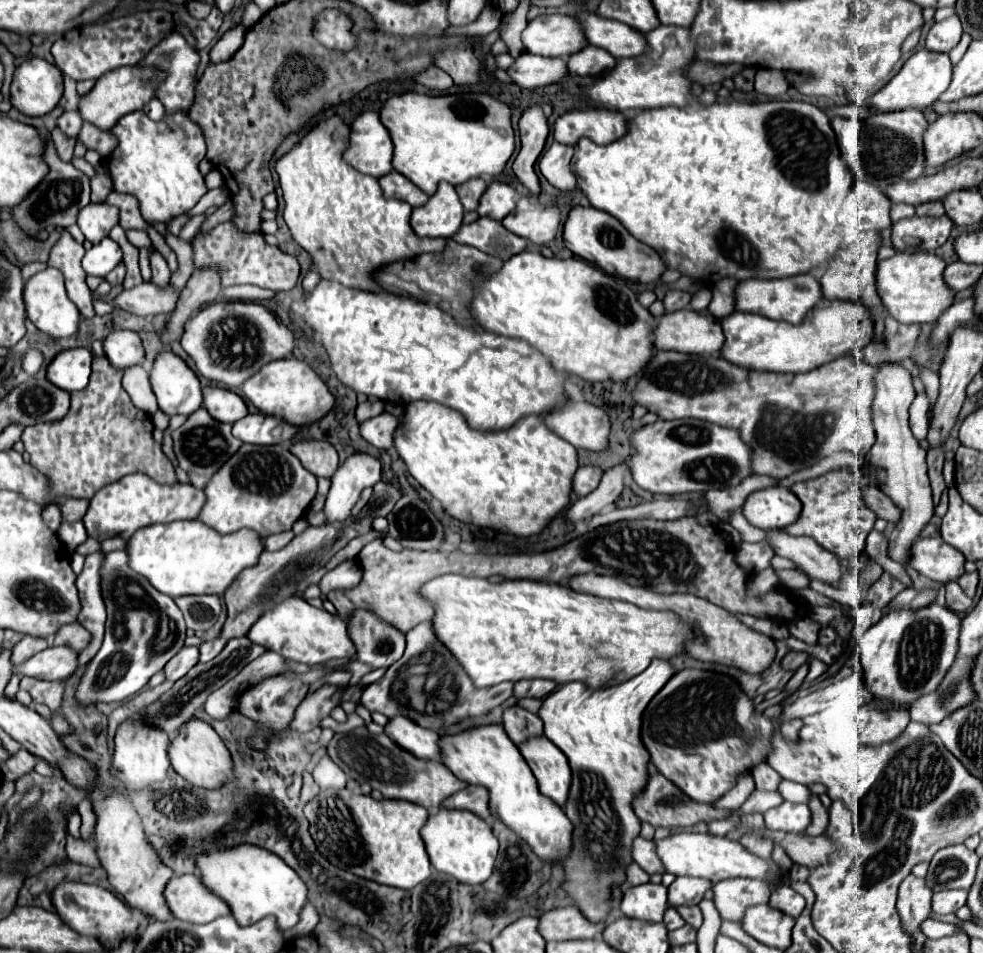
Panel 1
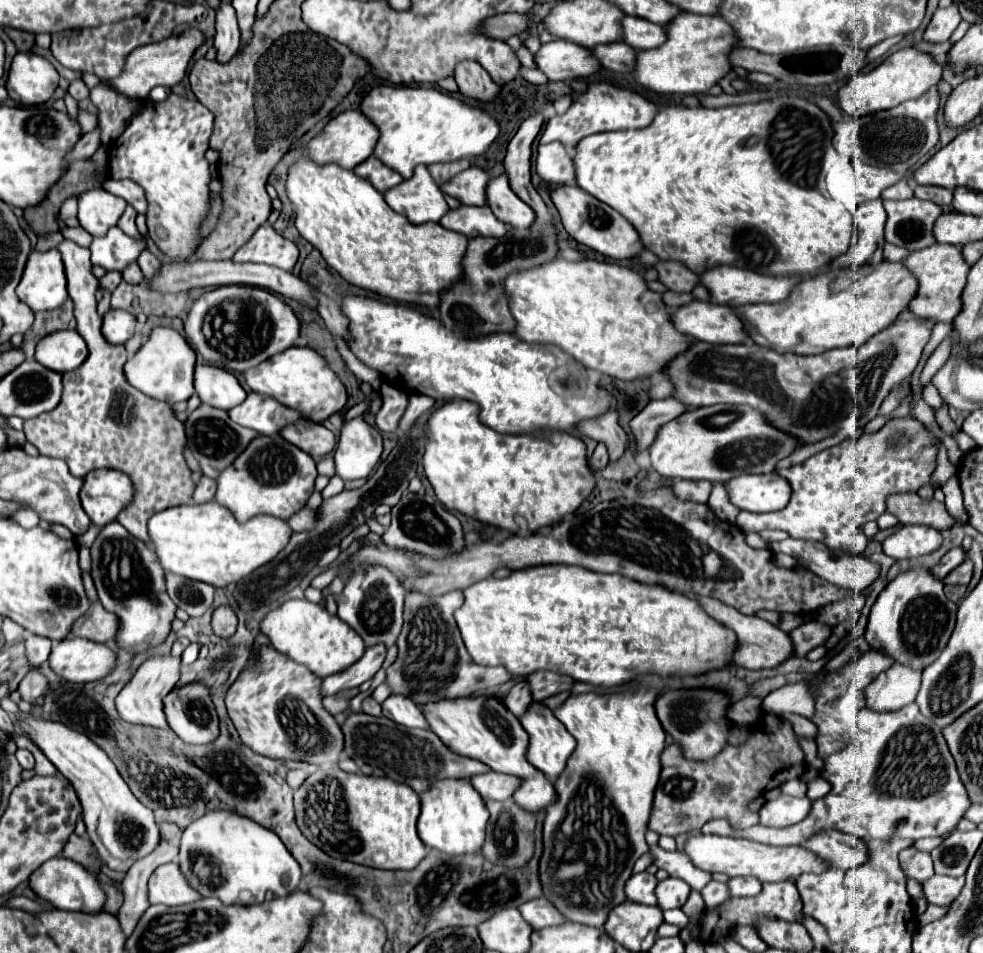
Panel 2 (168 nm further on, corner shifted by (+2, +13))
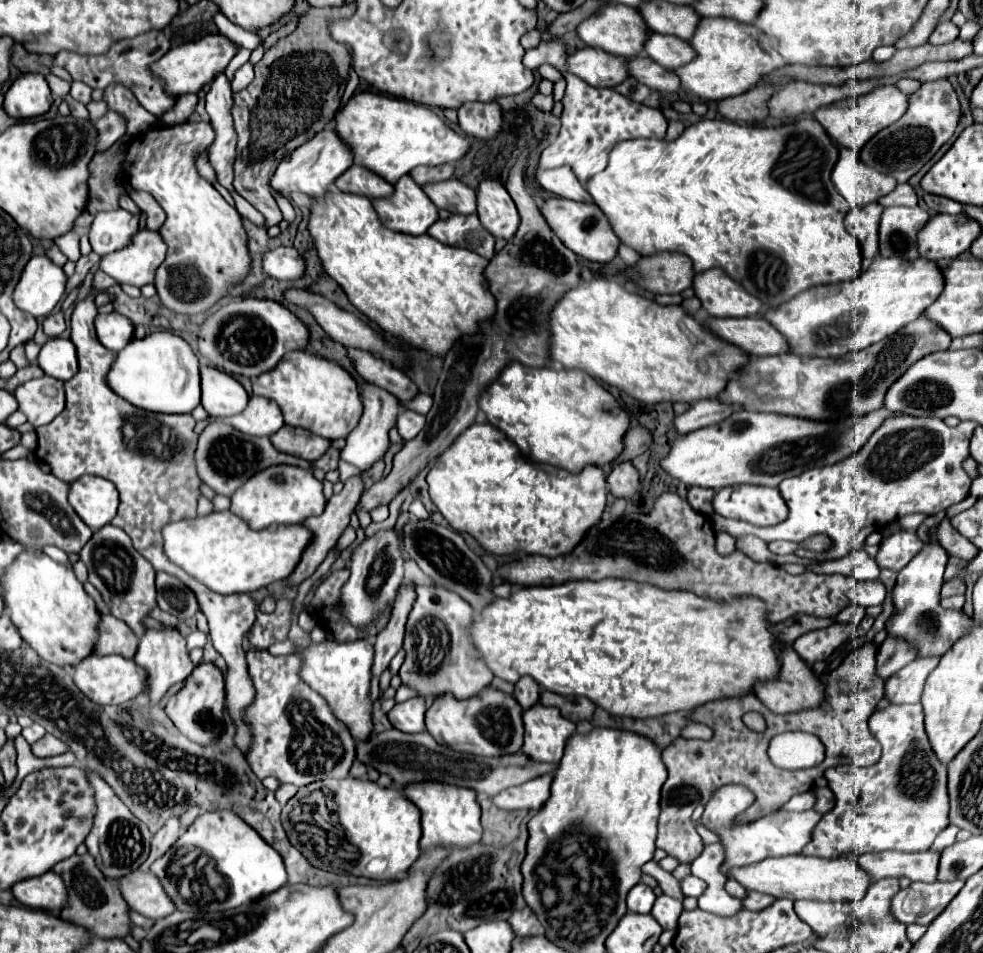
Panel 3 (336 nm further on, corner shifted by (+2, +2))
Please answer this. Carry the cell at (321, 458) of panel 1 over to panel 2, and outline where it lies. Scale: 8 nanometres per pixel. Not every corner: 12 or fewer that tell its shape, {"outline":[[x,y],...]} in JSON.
{"outline":[[295,421],[279,435],[315,461],[329,455],[335,435],[317,423]]}

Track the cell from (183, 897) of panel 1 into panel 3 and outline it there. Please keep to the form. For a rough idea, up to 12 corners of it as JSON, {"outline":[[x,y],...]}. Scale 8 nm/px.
{"outline":[[123,876],[125,902],[151,920],[177,910],[157,876]]}

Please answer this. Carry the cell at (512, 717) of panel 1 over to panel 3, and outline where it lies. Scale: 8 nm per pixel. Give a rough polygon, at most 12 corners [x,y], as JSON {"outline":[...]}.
{"outline":[[529,676],[515,684],[515,700],[523,710],[535,706],[539,684]]}

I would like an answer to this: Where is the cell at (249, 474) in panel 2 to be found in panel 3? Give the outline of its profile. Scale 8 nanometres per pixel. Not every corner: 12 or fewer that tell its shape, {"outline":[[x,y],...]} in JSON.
{"outline":[[277,464],[231,496],[249,528],[303,524],[325,510],[309,468]]}

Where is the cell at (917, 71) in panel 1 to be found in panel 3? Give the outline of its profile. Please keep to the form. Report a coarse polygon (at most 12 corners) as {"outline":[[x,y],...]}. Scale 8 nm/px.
{"outline":[[897,84],[823,106],[815,120],[841,146],[861,150],[897,122],[909,94]]}

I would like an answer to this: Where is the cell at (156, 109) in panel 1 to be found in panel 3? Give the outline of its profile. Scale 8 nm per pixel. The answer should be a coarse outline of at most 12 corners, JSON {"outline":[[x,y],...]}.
{"outline":[[165,30],[115,42],[107,54],[55,58],[91,88],[121,82],[155,116],[173,96],[153,90],[147,66],[171,48]]}

